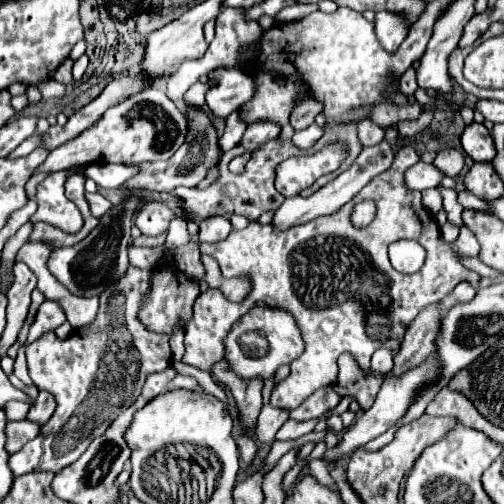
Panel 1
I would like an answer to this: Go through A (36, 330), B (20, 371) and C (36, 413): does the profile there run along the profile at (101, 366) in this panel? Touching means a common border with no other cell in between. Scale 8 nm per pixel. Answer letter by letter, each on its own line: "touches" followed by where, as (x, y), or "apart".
A: touches (39, 337)
B: touches (27, 365)
C: touches (54, 406)

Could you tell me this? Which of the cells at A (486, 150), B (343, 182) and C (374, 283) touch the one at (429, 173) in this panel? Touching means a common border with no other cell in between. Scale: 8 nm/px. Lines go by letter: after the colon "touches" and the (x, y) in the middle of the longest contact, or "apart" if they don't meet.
A: apart
B: apart
C: touches (405, 181)

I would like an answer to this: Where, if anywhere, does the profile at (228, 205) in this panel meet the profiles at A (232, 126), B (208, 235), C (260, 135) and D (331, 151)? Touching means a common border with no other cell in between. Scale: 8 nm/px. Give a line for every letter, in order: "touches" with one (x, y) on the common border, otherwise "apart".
A: touches (229, 149)
B: touches (214, 215)
C: touches (263, 145)
D: touches (274, 173)

